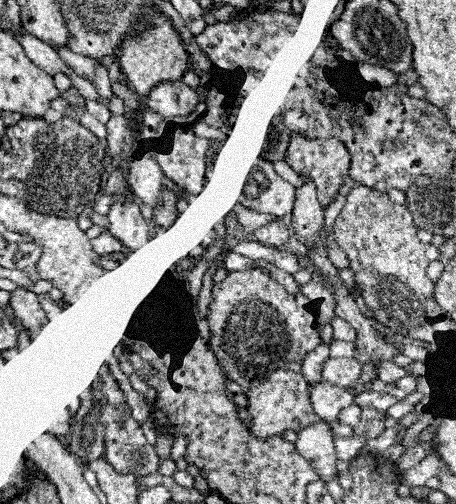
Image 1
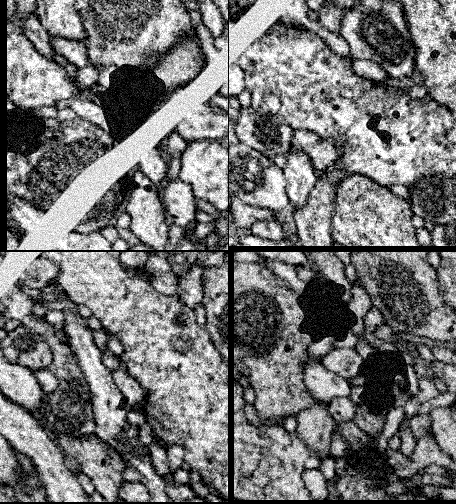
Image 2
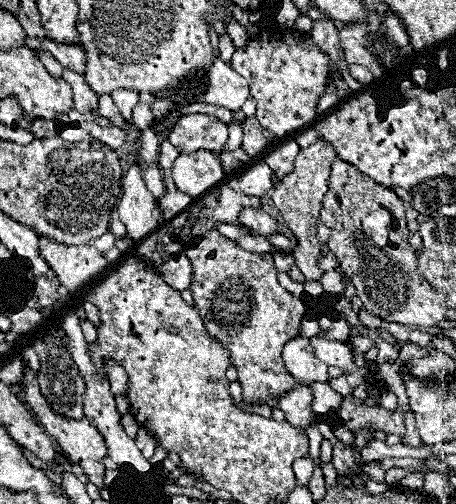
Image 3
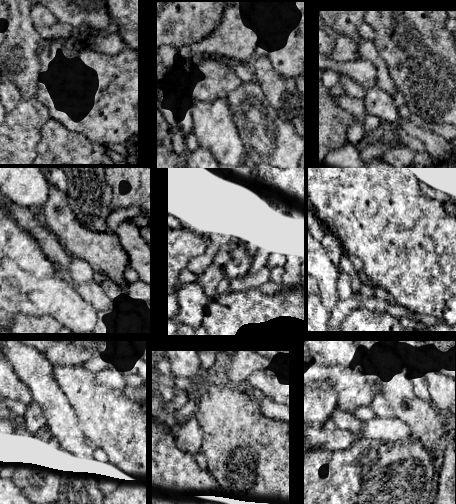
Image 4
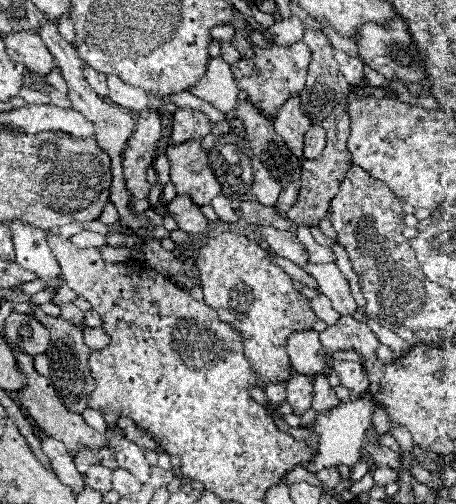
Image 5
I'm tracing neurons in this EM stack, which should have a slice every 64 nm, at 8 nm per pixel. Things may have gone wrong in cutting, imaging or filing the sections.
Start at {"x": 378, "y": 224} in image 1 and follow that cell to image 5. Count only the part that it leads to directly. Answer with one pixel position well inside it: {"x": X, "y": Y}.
{"x": 370, "y": 221}

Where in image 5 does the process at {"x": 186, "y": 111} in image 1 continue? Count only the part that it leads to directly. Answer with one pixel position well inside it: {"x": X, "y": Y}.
{"x": 189, "y": 126}

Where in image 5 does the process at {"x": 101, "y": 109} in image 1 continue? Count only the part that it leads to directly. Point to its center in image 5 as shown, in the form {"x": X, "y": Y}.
{"x": 97, "y": 81}

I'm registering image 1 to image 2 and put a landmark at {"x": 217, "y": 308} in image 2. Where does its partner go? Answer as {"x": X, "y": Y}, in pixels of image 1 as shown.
{"x": 223, "y": 313}

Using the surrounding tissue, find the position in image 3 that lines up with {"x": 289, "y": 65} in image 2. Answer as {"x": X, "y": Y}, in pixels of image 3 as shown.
{"x": 285, "y": 71}

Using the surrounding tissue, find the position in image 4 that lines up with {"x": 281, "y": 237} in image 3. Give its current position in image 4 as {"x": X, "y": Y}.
{"x": 326, "y": 49}

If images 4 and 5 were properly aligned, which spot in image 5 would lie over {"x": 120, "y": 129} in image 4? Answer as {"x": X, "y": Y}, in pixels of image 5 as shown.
{"x": 419, "y": 188}

